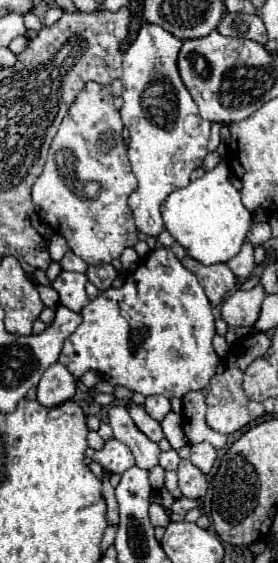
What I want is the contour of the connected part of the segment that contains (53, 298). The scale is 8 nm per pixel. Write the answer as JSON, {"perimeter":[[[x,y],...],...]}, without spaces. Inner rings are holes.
{"perimeter":[[[39,285],[37,291],[39,291],[41,301],[45,303],[45,307],[51,307],[51,309],[57,309],[57,307],[59,307],[59,293],[57,293],[53,287],[43,287],[43,285]]]}

